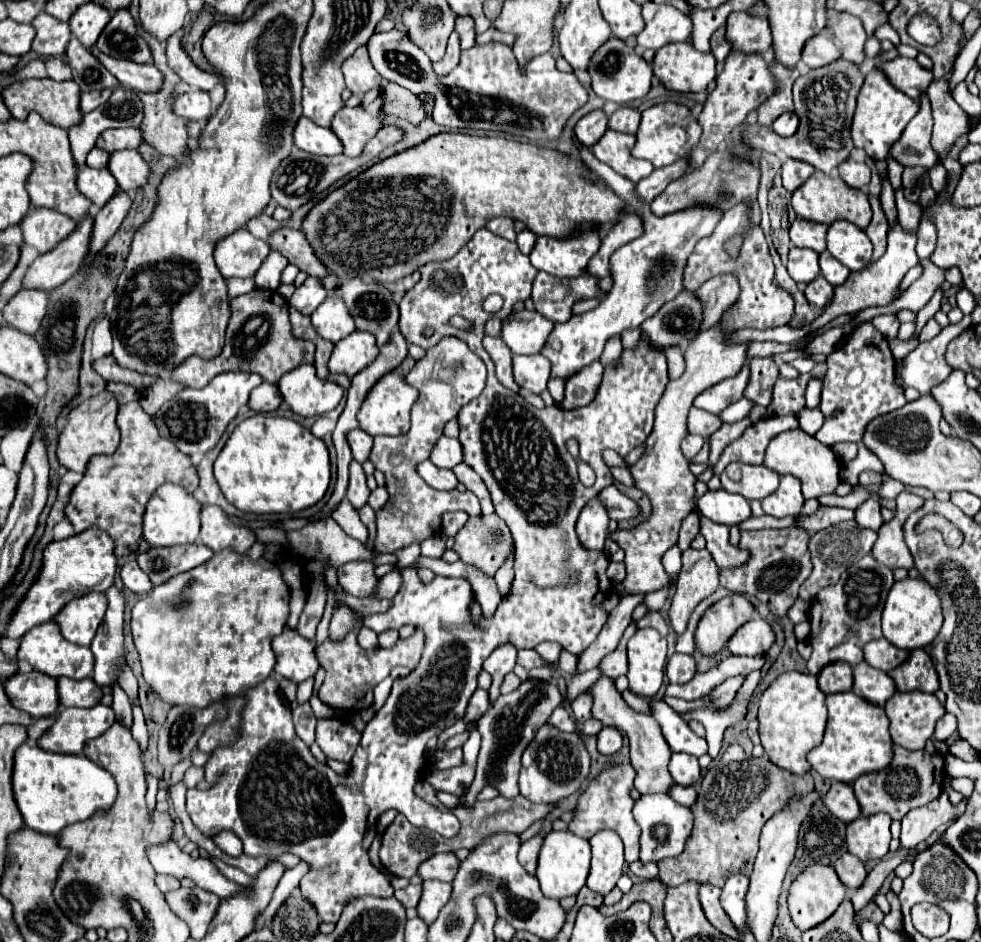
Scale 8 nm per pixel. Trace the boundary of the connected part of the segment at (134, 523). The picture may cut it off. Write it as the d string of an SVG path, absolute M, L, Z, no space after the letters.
M138 401L120 407L118 427L122 433L118 451L112 457L98 455L90 461L84 479L72 491L70 503L66 505L66 517L72 521L76 533L90 527L110 533L116 543L116 555L126 557L138 549L142 539L142 515L150 495L162 483L176 483L194 491L198 487L198 473L188 455L180 453L174 443L158 435L152 417Z

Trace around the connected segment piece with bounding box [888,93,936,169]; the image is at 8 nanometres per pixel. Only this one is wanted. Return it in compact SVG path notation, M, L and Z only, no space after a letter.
M926 93L920 97L920 111L908 123L902 137L890 147L888 157L896 159L902 167L932 169L936 165L936 153L930 147L930 101Z

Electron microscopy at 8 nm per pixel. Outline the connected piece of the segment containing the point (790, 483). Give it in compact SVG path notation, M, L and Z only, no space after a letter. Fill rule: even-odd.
M782 475L778 489L762 501L764 513L774 517L798 515L802 505L804 505L804 497L800 491L800 483L798 479L794 479L794 475Z

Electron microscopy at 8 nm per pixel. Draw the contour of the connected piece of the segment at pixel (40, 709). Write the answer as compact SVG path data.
M32 671L32 673L16 673L10 681L4 683L4 689L20 711L30 713L34 719L42 717L52 717L58 709L58 689L56 689L56 679Z

